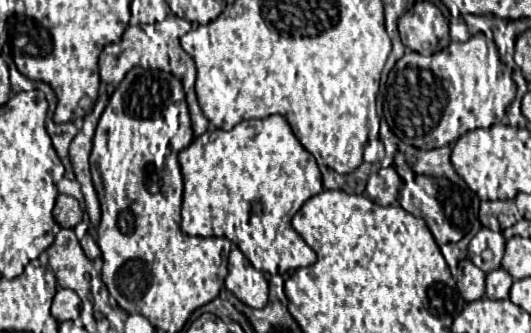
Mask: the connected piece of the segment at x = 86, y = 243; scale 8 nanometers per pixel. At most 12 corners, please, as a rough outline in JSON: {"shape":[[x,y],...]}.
{"shape":[[92,236],[80,240],[84,254],[94,262],[100,248]]}

